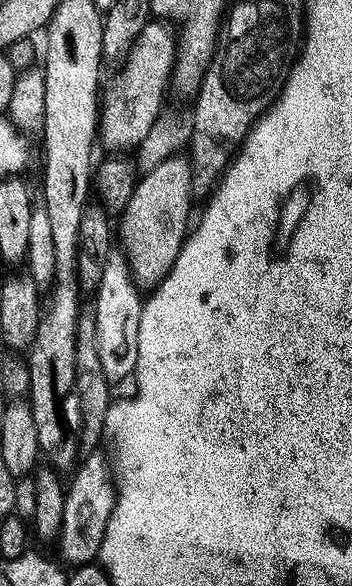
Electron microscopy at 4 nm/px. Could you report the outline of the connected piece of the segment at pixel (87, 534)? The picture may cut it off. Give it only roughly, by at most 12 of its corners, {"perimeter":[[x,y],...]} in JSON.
{"perimeter":[[107,453],[87,454],[68,484],[61,563],[100,557],[116,507]]}

